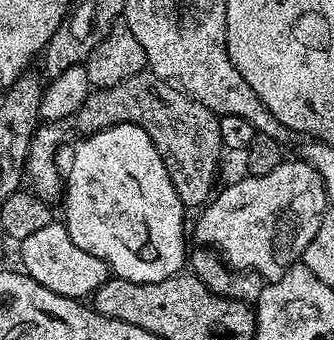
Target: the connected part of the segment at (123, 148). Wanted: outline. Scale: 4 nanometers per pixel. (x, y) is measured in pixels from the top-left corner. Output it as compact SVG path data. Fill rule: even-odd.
M121 122L87 133L85 137L83 142L75 144L70 171L64 174L64 225L68 236L72 236L72 244L103 258L116 278L154 282L178 274L188 262L188 218L186 222L180 196L176 196L168 168L160 160L160 152L156 152L156 144L152 144L148 132L142 126Z

